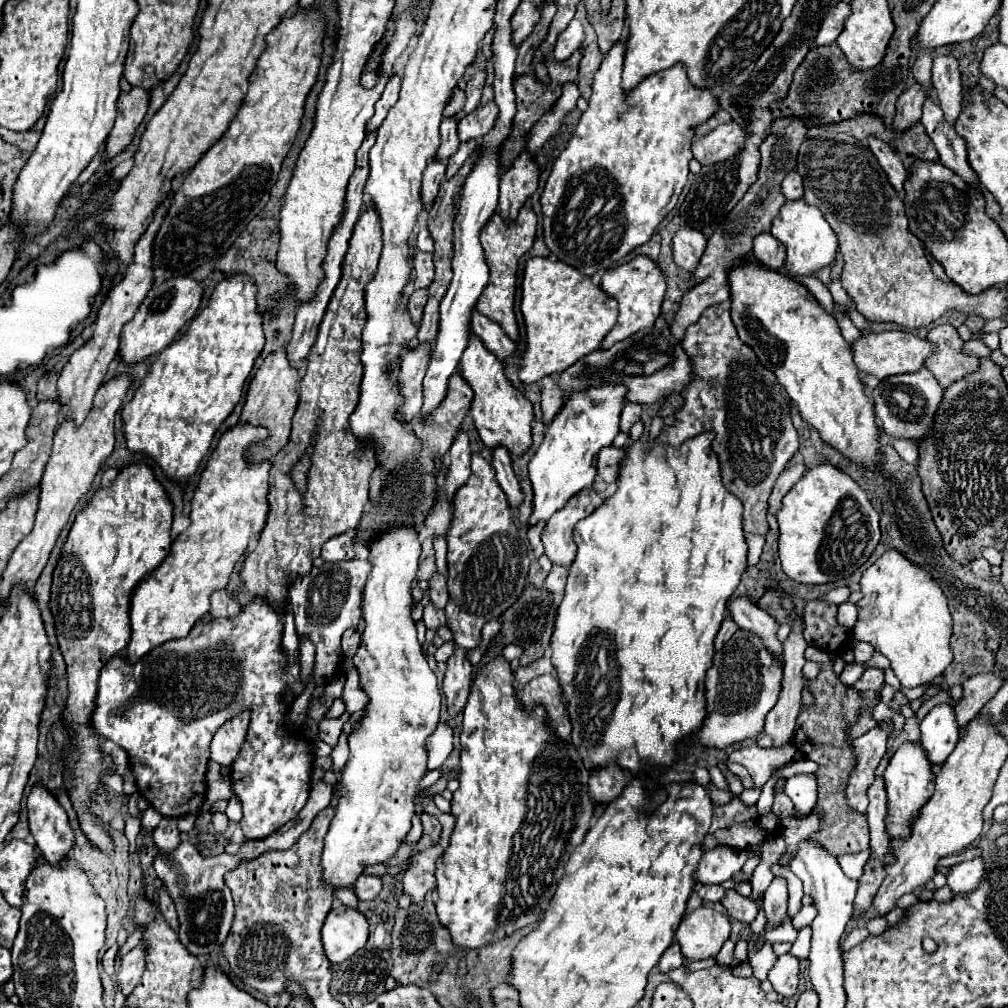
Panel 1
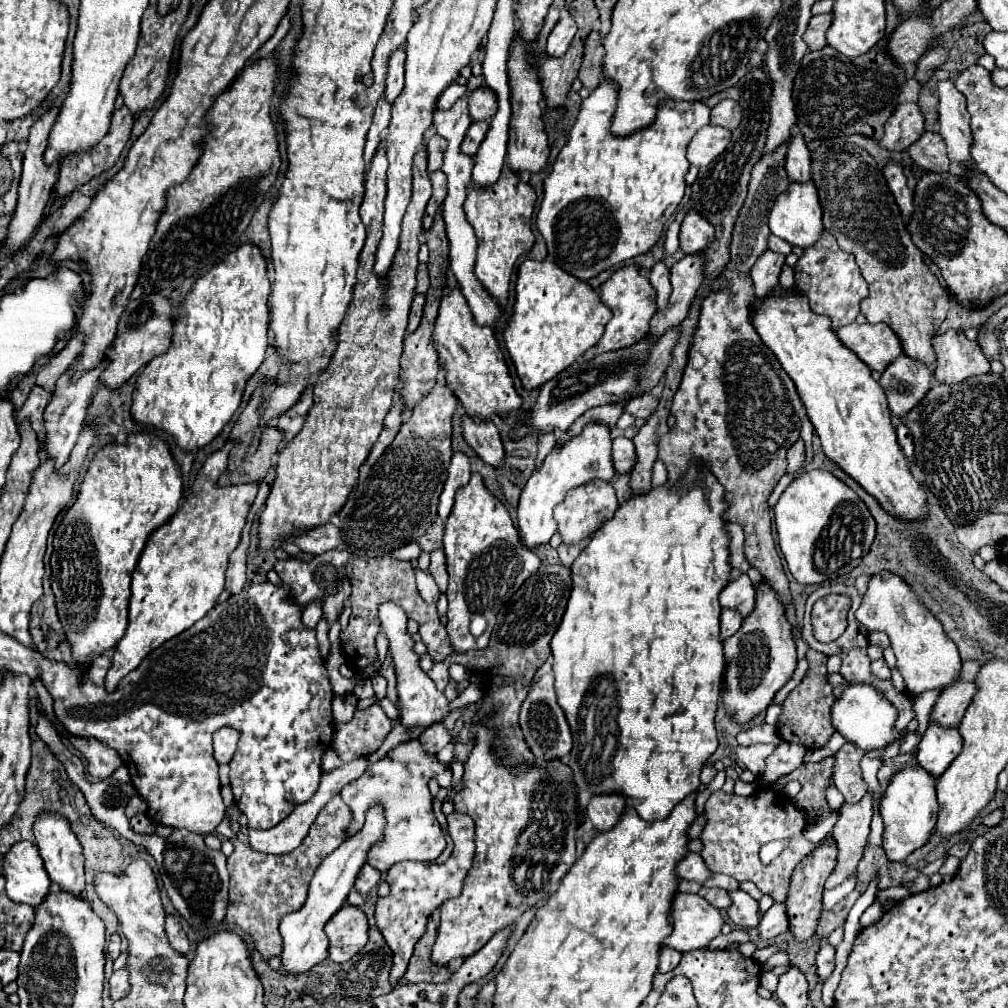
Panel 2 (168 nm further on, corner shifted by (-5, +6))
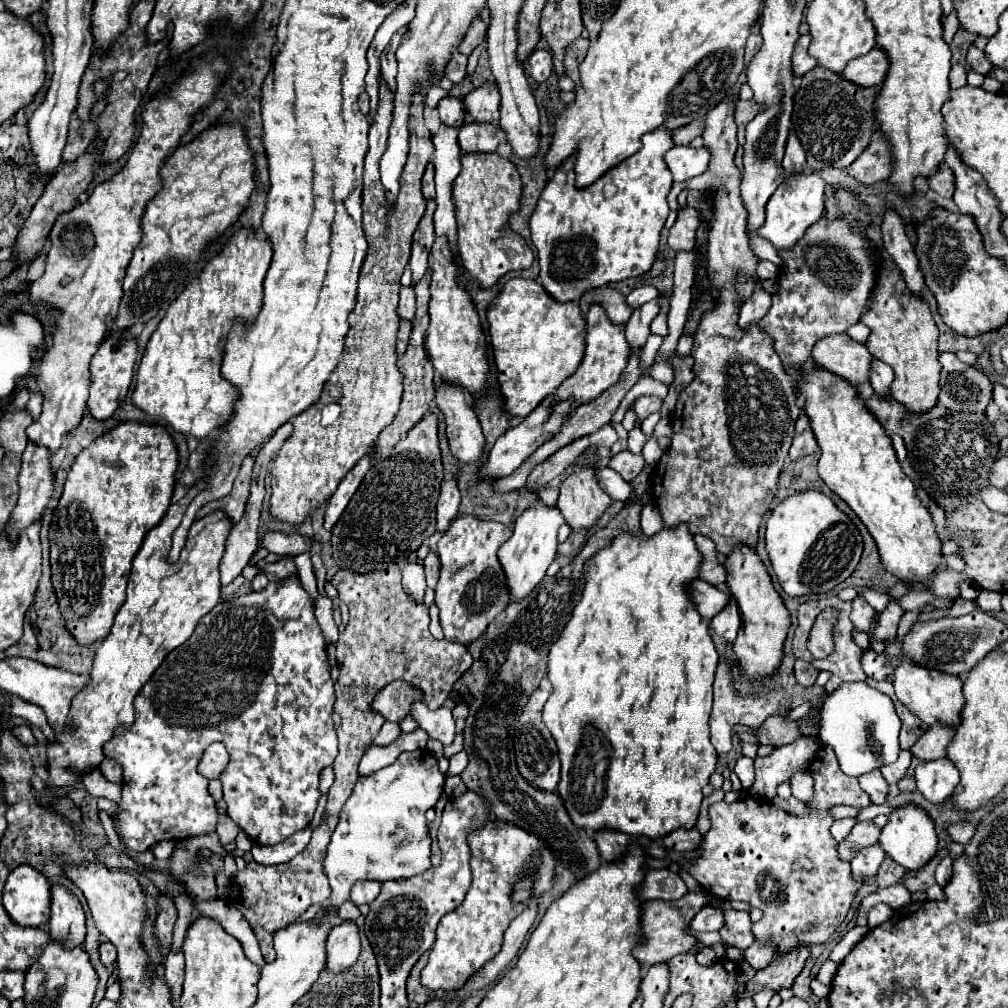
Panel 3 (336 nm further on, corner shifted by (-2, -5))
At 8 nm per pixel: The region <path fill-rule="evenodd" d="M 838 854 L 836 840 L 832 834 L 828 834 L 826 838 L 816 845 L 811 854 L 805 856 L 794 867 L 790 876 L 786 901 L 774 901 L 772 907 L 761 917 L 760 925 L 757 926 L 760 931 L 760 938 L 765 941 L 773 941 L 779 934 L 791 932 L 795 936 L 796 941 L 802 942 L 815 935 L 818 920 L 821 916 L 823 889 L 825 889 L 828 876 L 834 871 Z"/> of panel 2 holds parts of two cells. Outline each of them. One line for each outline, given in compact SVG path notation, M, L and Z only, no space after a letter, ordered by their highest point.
M828 834L816 845L813 852L805 856L803 860L794 867L790 876L789 888L787 890L786 908L790 919L790 932L798 942L806 941L810 936L815 935L818 920L821 916L822 893L825 883L830 876L838 859L838 846L834 836Z
M774 901L772 907L762 915L760 925L760 938L765 941L773 941L779 934L790 932L790 919L786 908L786 902Z

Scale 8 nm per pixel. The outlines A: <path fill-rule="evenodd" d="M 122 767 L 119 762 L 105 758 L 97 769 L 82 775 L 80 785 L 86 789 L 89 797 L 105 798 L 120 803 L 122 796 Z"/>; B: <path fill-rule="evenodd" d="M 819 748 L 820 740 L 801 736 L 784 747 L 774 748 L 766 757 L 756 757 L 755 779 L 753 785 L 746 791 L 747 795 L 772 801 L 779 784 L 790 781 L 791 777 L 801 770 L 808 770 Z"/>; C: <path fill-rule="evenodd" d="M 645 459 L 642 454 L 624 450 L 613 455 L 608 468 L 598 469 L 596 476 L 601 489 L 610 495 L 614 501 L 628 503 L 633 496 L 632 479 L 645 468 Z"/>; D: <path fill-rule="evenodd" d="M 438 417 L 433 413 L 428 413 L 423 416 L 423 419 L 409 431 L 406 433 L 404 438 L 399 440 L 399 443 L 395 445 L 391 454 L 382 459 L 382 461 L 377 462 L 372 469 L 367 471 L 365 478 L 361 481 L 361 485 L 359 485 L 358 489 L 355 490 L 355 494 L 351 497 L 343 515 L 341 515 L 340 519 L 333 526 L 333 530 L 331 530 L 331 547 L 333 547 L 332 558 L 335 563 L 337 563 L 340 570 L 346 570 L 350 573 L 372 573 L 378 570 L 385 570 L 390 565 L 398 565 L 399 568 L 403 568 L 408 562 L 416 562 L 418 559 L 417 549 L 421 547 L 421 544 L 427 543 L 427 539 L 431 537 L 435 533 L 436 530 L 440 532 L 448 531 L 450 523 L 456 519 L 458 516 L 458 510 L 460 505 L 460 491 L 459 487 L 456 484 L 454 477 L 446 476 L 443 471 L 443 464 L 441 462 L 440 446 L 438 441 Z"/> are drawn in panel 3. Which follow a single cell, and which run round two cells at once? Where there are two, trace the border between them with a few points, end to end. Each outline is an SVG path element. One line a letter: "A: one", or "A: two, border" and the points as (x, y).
A: two, border (99, 768), (100, 772), (109, 780), (121, 784)
B: one
C: two, border (608, 468), (613, 468), (629, 482)
D: two, border (446, 476), (441, 481), (439, 494), (435, 502), (436, 529)

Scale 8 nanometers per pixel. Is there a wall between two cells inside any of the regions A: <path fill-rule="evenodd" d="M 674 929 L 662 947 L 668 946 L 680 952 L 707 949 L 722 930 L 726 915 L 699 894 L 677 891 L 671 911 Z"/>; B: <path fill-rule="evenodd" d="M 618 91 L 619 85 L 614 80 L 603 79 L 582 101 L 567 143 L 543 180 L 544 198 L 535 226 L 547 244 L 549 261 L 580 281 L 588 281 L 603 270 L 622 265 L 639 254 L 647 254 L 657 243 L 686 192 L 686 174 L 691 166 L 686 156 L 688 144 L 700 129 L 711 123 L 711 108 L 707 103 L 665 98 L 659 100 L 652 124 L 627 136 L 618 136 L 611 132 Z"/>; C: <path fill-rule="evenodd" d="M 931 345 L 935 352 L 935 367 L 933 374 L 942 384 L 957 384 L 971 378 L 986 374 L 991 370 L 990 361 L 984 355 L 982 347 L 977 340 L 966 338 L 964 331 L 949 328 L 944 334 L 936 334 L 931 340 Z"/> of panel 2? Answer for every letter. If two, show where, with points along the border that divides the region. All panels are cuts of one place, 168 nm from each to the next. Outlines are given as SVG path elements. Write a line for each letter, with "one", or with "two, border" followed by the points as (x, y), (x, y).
A: one
B: one
C: one

